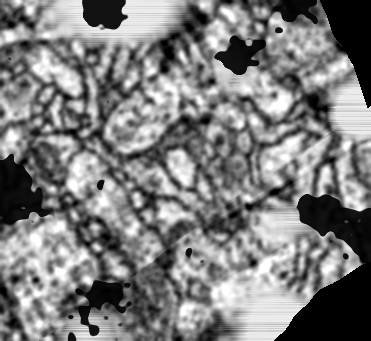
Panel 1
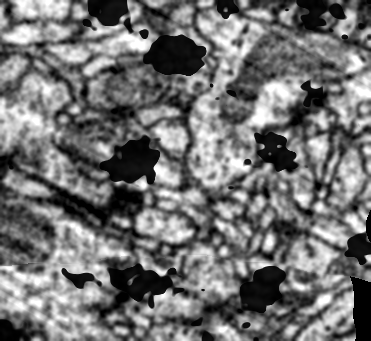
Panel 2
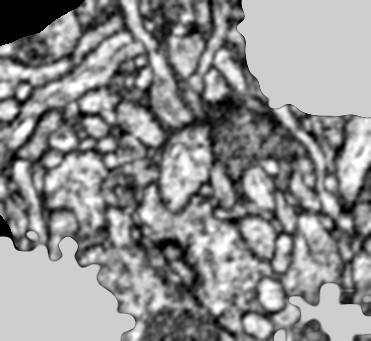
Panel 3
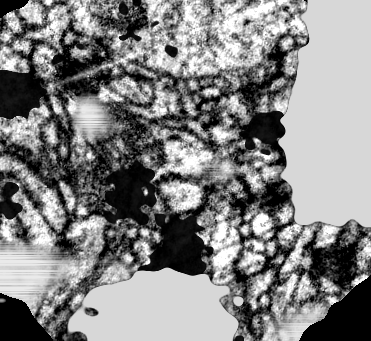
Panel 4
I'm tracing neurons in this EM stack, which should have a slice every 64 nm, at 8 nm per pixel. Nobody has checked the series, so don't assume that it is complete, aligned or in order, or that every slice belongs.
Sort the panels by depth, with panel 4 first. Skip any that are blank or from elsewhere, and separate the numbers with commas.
4, 2, 1, 3

